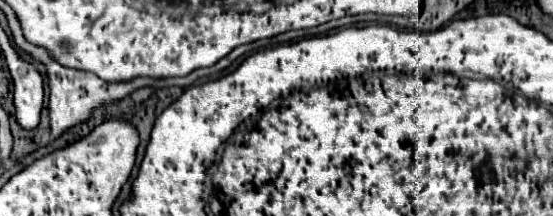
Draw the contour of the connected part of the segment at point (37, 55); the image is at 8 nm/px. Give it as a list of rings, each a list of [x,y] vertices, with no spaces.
[[[22,37],[22,39],[20,39],[20,47],[24,47],[24,45],[30,47],[30,51],[24,51],[24,53],[28,53],[34,61],[46,65],[46,75],[48,75],[50,93],[52,93],[52,99],[50,99],[50,133],[52,133],[52,139],[58,139],[62,133],[66,133],[66,131],[72,129],[74,125],[86,123],[86,121],[92,117],[92,111],[94,111],[96,107],[104,107],[104,105],[110,105],[110,103],[118,103],[118,101],[122,101],[124,97],[128,97],[130,93],[134,93],[136,89],[142,89],[142,87],[171,87],[172,85],[185,88],[200,78],[210,78],[217,75],[232,64],[228,63],[228,65],[224,67],[224,65],[222,65],[222,61],[226,59],[226,57],[224,57],[216,63],[216,65],[196,69],[185,77],[134,79],[134,81],[128,81],[126,85],[106,85],[106,83],[98,81],[98,77],[94,77],[92,73],[82,73],[82,71],[76,71],[76,69],[66,69],[66,67],[58,65],[56,61],[50,59],[50,55],[48,55],[44,49],[38,49],[38,47],[30,45],[30,43]]]

